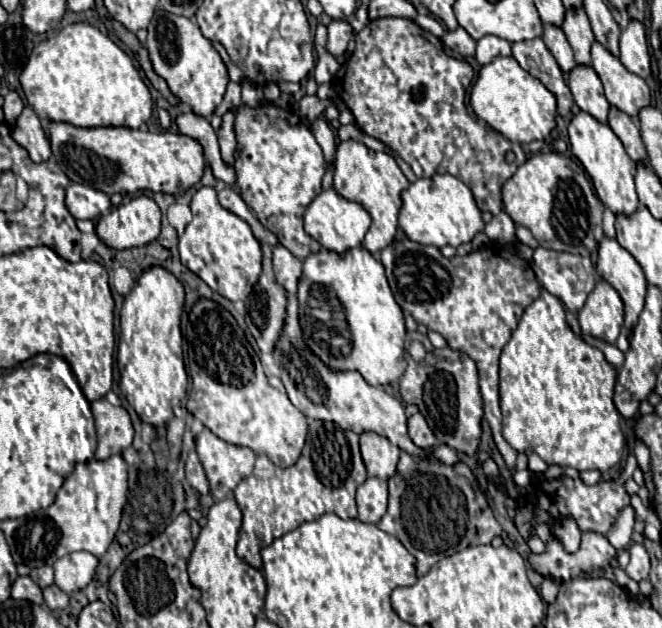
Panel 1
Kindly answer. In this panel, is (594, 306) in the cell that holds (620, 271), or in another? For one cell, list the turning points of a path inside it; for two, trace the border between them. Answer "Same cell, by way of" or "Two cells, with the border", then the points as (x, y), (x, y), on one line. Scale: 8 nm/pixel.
Two cells, with the border (599, 279), (609, 283), (619, 293), (619, 297), (621, 297), (624, 305), (624, 323), (616, 344)

